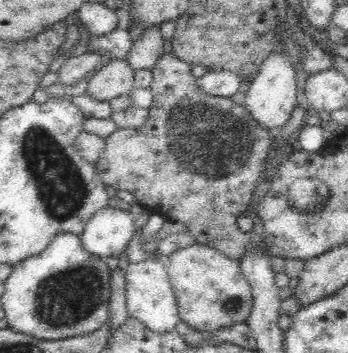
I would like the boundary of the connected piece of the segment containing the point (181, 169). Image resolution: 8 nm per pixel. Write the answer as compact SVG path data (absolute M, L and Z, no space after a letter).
M163 52L152 67L153 101L148 107L145 125L135 129L117 128L104 137L105 149L94 164L97 175L105 185L129 191L136 201L151 214L163 214L166 219L185 225L185 231L196 243L208 245L231 259L240 261L249 250L266 251L264 223L256 220L256 227L243 232L236 224L237 217L249 209L257 180L266 167L268 149L273 145L273 135L251 116L244 105L230 98L207 95L199 90L196 77L191 74L191 64L173 53Z

